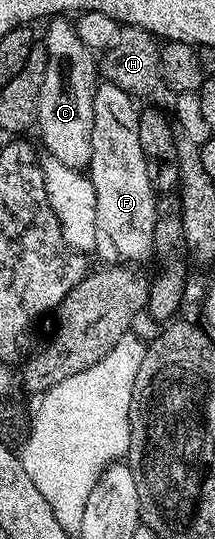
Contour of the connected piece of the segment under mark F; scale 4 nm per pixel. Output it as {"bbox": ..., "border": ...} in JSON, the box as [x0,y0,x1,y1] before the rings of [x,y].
{"bbox":[88,80,160,264],"border":[[[102,80],[92,100],[92,156],[88,167],[88,177],[96,192],[96,244],[95,255],[99,254],[106,264],[138,264],[155,251],[154,233],[160,217],[159,199],[148,180],[148,168],[144,165],[144,152],[140,148],[138,131],[139,107],[134,107],[135,99],[128,92],[116,88],[116,84]]]}

